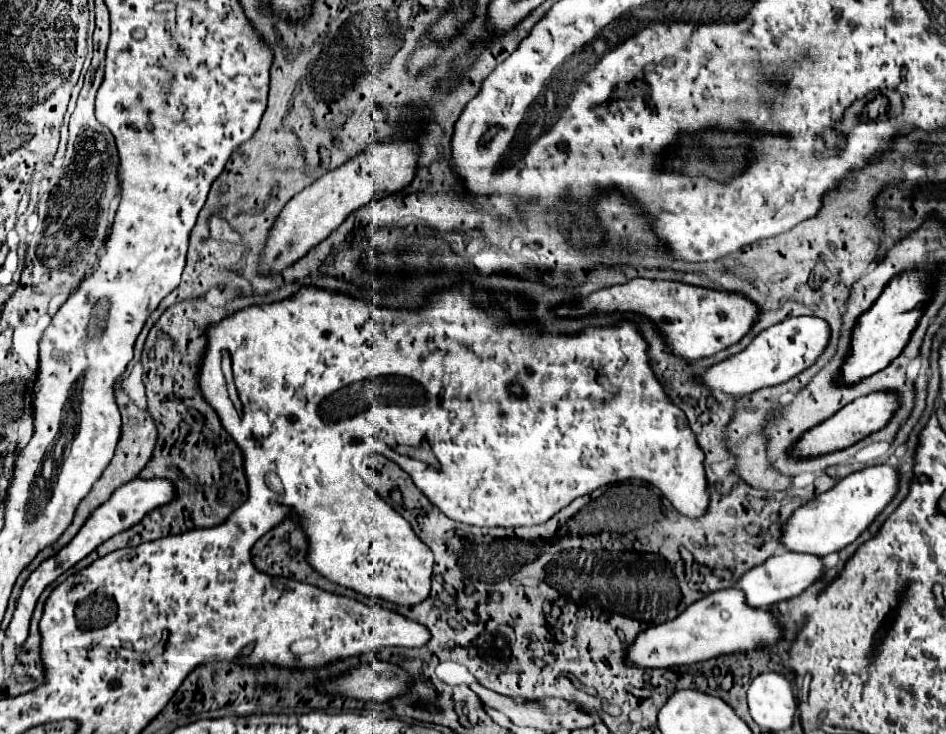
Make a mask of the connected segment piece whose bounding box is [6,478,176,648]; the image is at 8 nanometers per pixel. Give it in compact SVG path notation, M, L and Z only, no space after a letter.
M134 478L132 482L120 486L112 498L108 502L104 502L100 508L94 510L94 514L86 520L86 524L82 526L82 530L74 536L74 540L64 546L64 550L60 550L56 556L48 558L44 564L40 564L32 574L30 578L26 580L24 588L22 588L22 594L16 602L16 610L14 610L14 616L6 628L6 636L14 642L14 646L22 648L22 644L26 642L28 638L28 632L30 632L30 620L32 620L32 612L34 612L34 606L40 598L40 594L44 592L46 586L50 586L60 574L64 574L68 568L72 568L76 562L80 562L82 558L86 558L90 552L94 552L102 542L106 542L108 538L112 538L114 534L120 534L132 526L136 526L150 510L154 508L160 508L160 506L166 506L172 498L176 498L176 488L172 486L172 482L164 480L164 478L150 478L150 480L142 480L142 478Z

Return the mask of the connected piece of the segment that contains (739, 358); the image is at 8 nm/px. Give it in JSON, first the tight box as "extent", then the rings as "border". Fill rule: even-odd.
{"extent":[696,316,830,396],"border":[[[814,316],[788,318],[776,326],[762,330],[742,352],[706,368],[696,376],[696,382],[708,390],[720,390],[724,394],[744,396],[752,394],[764,386],[774,386],[788,382],[798,372],[806,370],[816,362],[816,358],[826,348],[830,330],[828,324]]]}

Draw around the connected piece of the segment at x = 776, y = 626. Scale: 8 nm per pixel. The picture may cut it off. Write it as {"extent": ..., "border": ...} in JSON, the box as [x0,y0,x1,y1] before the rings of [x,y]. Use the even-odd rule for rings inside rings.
{"extent":[626,588,782,668],"border":[[[736,588],[718,590],[690,604],[674,620],[648,626],[626,648],[626,662],[634,668],[674,668],[710,660],[720,654],[750,652],[760,646],[774,646],[782,636],[780,620],[766,608],[750,608]]]}

